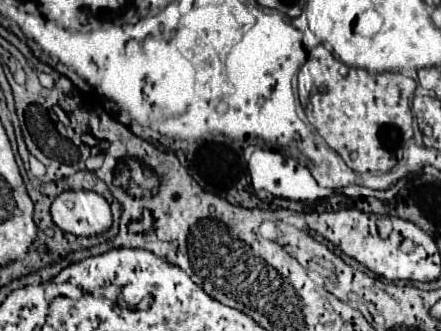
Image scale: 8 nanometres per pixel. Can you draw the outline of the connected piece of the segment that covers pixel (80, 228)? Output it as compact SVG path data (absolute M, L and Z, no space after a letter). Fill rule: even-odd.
M89 190L63 192L53 202L51 214L63 232L75 236L101 236L113 224L107 200Z

